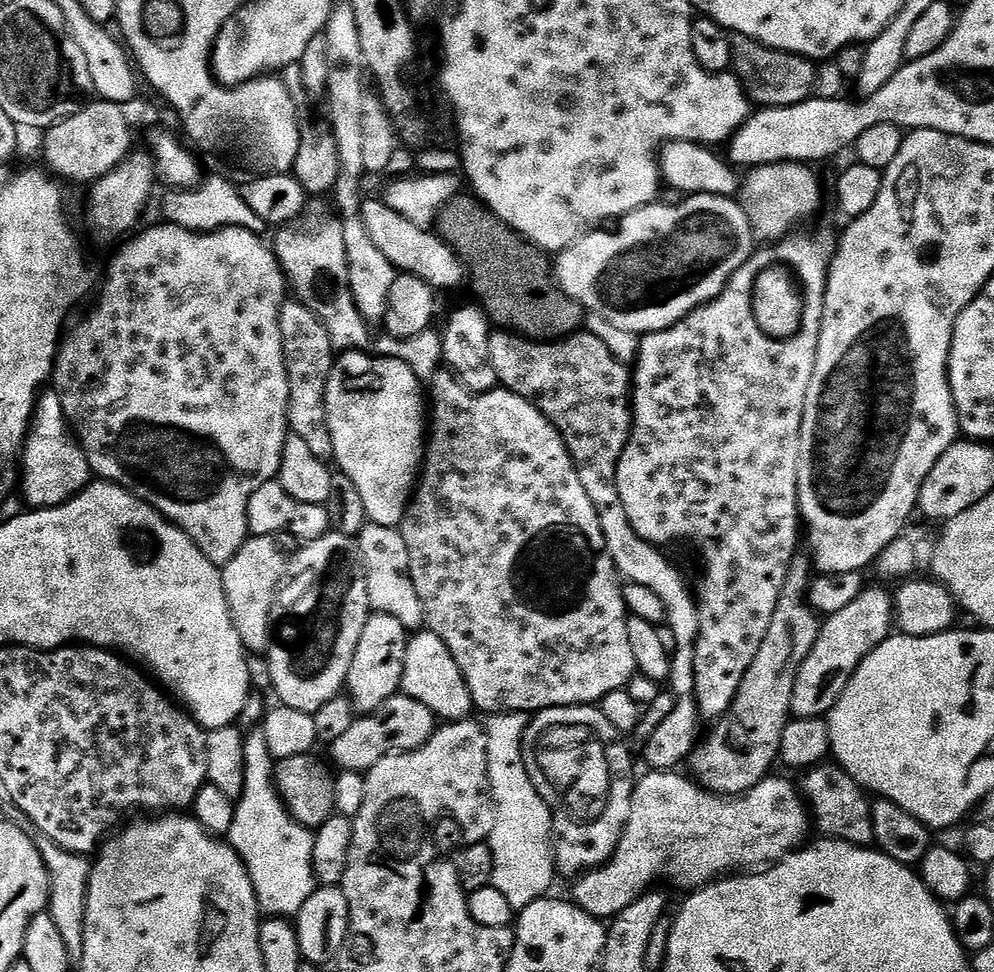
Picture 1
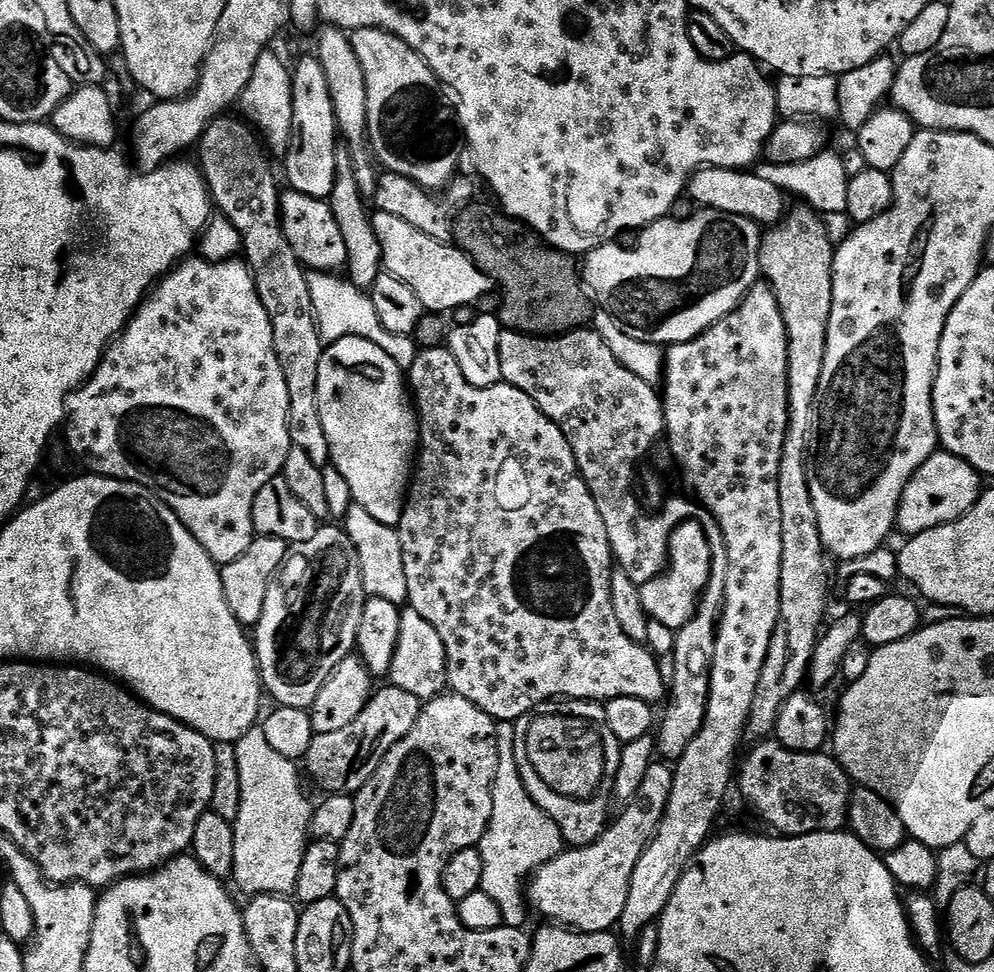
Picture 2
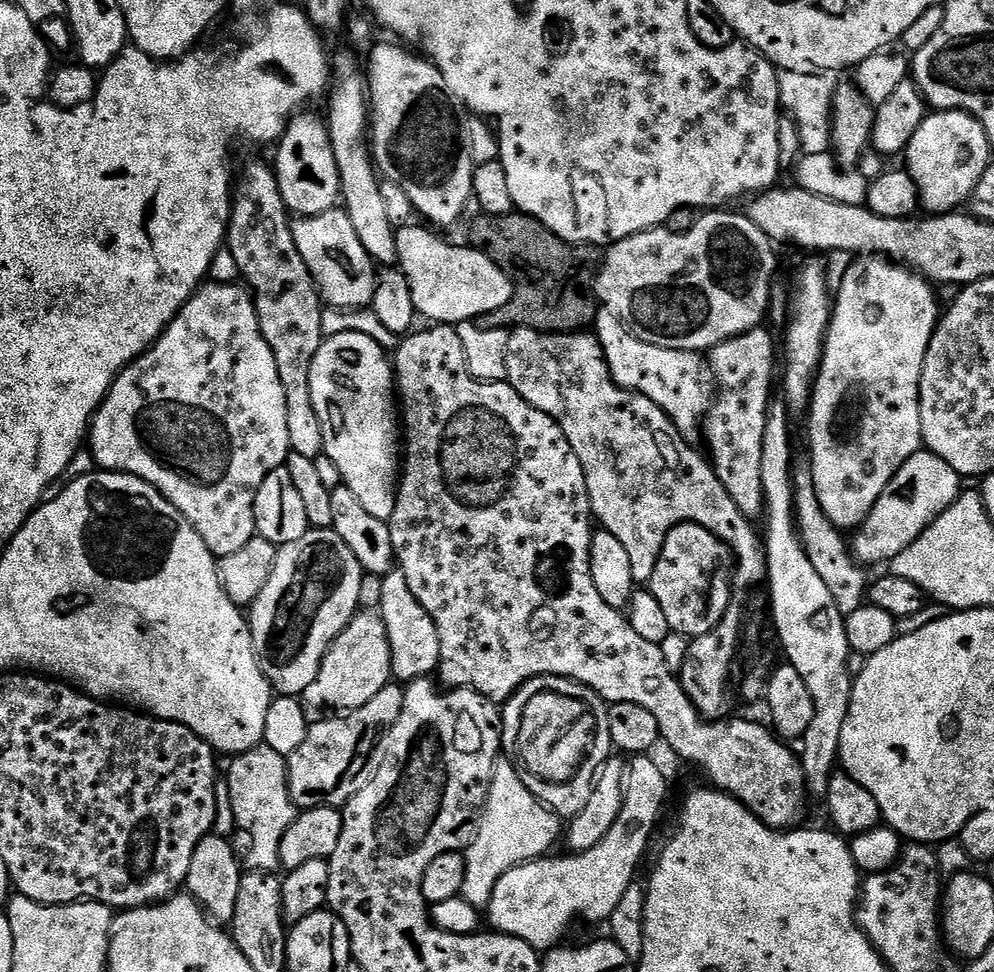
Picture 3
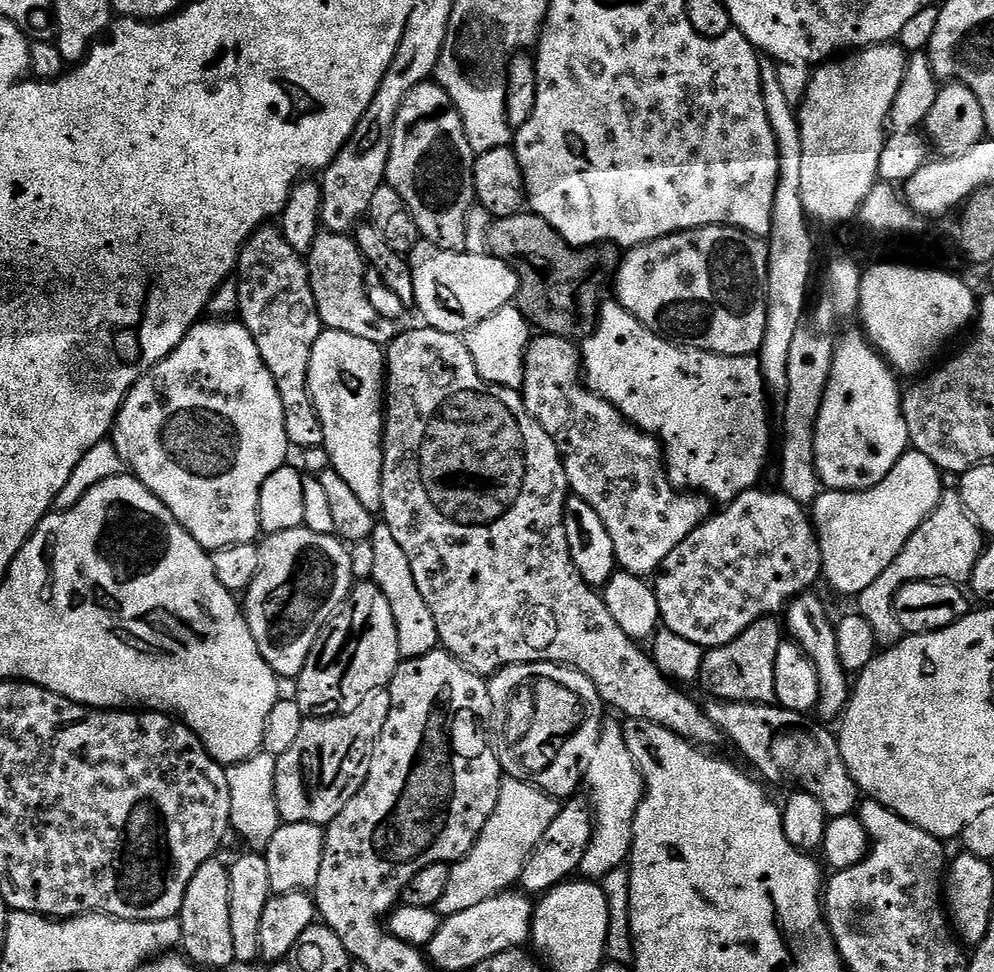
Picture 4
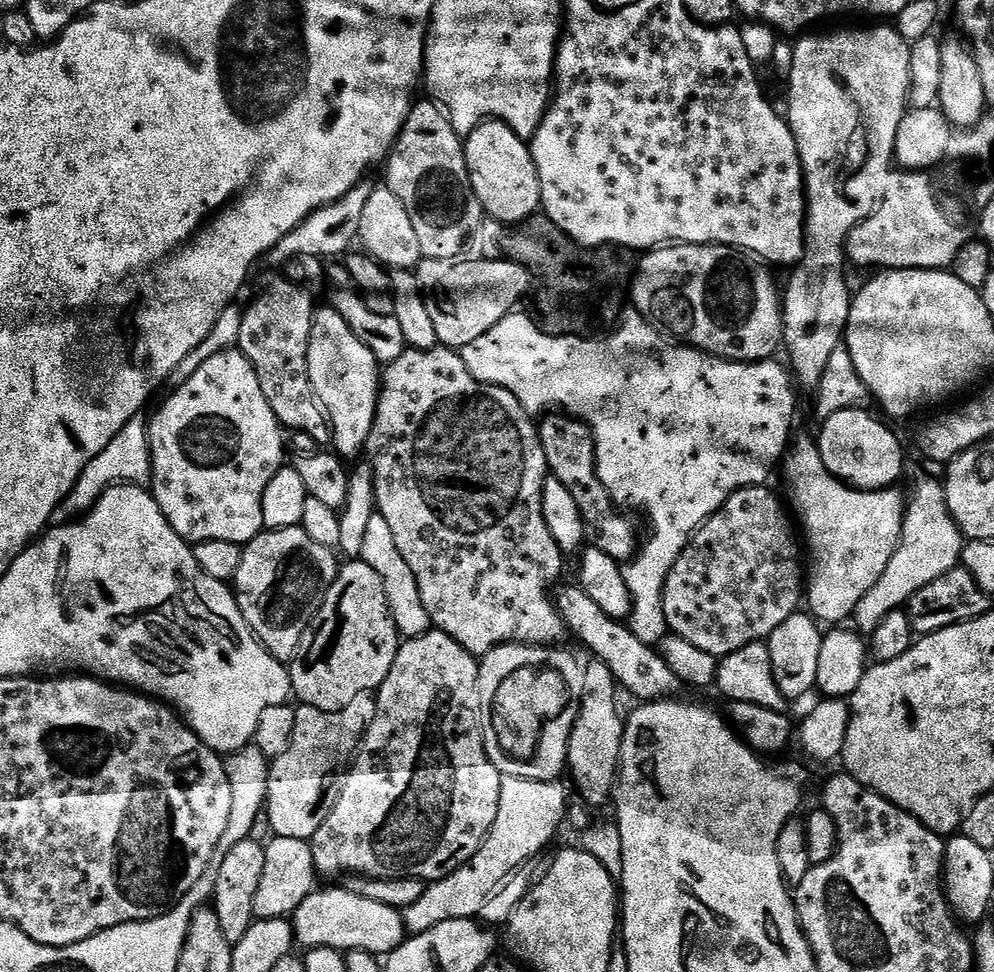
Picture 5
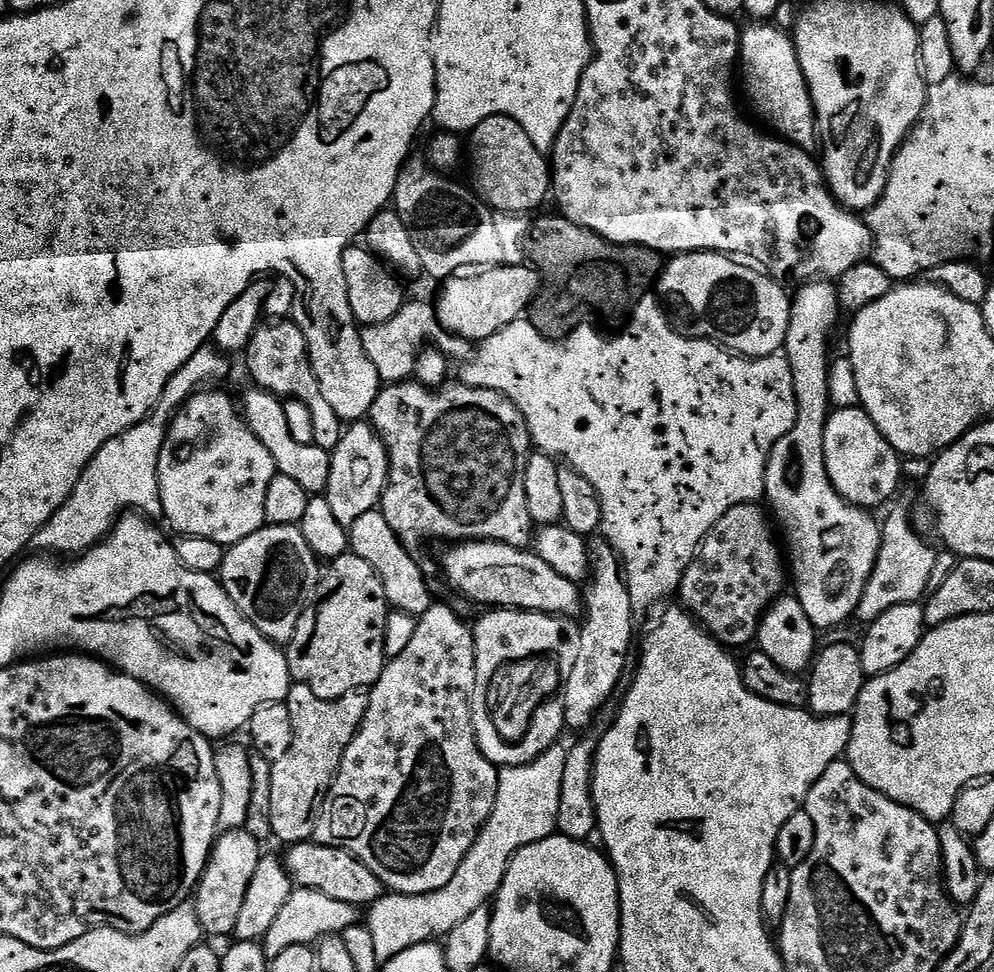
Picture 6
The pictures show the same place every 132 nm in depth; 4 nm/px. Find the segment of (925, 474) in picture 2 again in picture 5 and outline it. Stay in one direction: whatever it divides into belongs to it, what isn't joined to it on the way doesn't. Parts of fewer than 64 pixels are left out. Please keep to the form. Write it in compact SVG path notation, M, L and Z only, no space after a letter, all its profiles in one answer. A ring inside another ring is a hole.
M815 439L800 440L796 449L794 448L795 444L787 453L782 468L784 466L784 480L788 483L789 494L792 495L791 511L802 529L807 555L808 552L812 555L812 564L810 560L810 567L806 572L806 608L817 621L836 626L855 613L866 590L870 590L870 586L874 586L874 582L882 578L882 570L890 566L890 558L894 558L894 550L900 545L906 500L903 495L900 497L896 493L895 487L879 492L866 492L831 476L822 462L822 454Z

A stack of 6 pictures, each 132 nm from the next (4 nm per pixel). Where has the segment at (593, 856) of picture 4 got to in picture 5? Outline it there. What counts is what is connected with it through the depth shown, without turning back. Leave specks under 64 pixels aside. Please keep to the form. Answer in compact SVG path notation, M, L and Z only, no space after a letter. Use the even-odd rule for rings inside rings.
M592 662L584 668L584 698L580 703L580 713L572 728L568 743L567 771L572 772L572 780L580 791L580 796L588 804L600 808L611 801L618 784L620 771L620 747L624 741L625 717L620 717L616 709L618 685L608 667Z

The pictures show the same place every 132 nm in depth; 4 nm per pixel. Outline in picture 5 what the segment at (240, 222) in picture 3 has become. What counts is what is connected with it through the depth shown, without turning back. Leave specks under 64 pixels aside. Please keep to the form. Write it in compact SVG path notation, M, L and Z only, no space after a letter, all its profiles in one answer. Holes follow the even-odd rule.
M279 278L252 305L243 309L239 351L252 363L262 385L262 394L270 402L270 410L289 433L310 434L322 446L332 444L332 425L320 407L310 382L308 347L314 315L312 296L307 287Z

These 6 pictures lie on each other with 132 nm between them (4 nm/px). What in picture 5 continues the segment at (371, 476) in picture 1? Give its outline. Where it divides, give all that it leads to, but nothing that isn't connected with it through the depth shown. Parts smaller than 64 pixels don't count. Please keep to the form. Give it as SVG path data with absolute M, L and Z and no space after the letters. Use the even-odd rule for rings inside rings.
M330 306L315 309L310 330L308 365L316 399L327 412L328 422L332 425L335 451L344 458L363 453L376 421L382 368L373 352L357 338L350 326L346 326L346 318L342 318L342 314Z

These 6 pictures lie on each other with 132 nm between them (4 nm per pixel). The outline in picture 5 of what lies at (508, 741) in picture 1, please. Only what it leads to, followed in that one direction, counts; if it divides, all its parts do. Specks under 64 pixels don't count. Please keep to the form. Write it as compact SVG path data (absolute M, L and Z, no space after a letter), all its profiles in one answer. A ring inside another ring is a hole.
M504 776L500 781L498 818L490 834L482 842L478 854L446 878L429 883L422 898L414 906L403 909L405 929L415 934L434 930L442 922L471 920L524 864L535 861L535 856L551 842L568 812L568 792L560 780L527 780Z

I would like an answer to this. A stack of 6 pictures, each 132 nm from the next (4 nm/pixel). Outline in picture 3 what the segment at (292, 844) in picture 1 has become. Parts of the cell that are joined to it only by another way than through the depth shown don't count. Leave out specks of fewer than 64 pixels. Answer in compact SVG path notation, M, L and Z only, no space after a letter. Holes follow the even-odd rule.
M257 746L249 752L241 752L233 760L236 761L228 768L226 787L239 831L243 834L245 832L252 839L252 853L248 856L252 864L249 865L261 872L272 872L281 867L282 838L298 815L288 789L288 761L267 746Z

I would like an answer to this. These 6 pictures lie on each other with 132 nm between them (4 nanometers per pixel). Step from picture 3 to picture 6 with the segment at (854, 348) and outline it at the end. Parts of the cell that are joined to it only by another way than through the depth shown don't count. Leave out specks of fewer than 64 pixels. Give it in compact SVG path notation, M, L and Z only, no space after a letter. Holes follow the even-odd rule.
M836 408L828 417L824 435L824 461L833 490L861 510L873 510L884 504L900 484L901 457L882 438L878 426L863 408Z

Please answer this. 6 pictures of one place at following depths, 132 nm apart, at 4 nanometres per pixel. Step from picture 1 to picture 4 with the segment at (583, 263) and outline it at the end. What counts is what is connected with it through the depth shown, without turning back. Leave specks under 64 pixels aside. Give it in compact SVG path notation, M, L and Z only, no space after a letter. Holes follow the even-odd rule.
M711 224L708 228L694 228L690 232L676 232L672 236L663 236L652 240L649 244L637 244L621 259L620 268L614 277L614 292L615 288L615 299L630 315L638 318L638 322L642 322L657 336L671 338L684 346L701 348L704 352L717 352L720 356L756 356L766 338L768 299L770 298L768 245L761 237L751 236L749 232L743 232L740 228L733 228L727 224Z

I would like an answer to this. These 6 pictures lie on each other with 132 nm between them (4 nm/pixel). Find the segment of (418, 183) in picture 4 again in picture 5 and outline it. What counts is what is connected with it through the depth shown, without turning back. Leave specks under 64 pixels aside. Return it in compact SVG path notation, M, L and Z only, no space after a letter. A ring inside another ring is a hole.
M431 99L413 103L412 113L404 123L404 129L388 154L386 169L388 180L386 187L402 200L410 219L414 224L414 231L418 236L421 254L426 260L455 261L461 255L460 251L468 244L468 239L475 237L480 231L480 225L486 219L483 206L479 204L478 195L471 185L471 176L467 170L464 157L465 141L454 130L452 119L439 104Z

